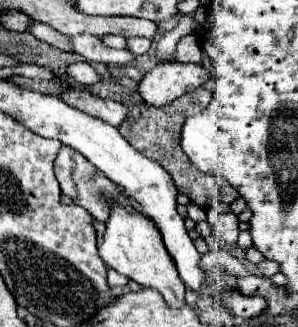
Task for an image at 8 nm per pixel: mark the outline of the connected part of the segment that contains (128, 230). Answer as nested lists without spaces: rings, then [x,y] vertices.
[[[122,205],[114,207],[106,223],[106,233],[98,243],[98,253],[110,269],[116,269],[118,273],[126,275],[142,287],[158,289],[170,307],[178,309],[186,305],[186,285],[182,285],[178,269],[174,269],[174,261],[170,261],[170,253],[166,253],[166,245],[156,225],[148,217],[136,211],[128,213],[126,209],[122,209]]]

